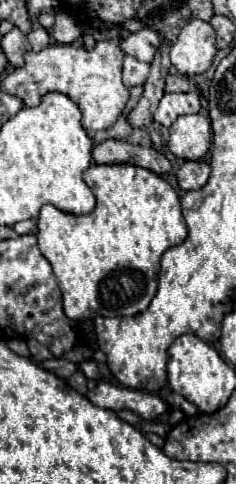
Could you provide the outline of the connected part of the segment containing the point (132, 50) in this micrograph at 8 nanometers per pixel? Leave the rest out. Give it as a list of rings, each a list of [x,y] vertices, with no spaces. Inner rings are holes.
[[[143,28],[139,32],[119,38],[119,48],[141,62],[151,62],[159,46],[161,46],[161,38],[157,38],[157,32],[151,28]]]

